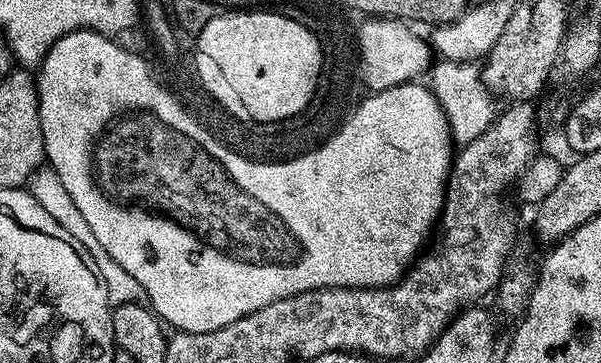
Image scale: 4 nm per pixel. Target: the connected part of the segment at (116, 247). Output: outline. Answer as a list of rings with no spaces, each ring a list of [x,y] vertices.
[[[72,31],[53,45],[38,64],[40,75],[36,81],[36,108],[42,129],[44,157],[47,166],[58,173],[58,181],[66,188],[66,193],[78,205],[79,212],[90,225],[91,232],[98,239],[98,245],[106,249],[138,285],[142,285],[144,299],[169,328],[190,333],[210,333],[230,325],[258,309],[262,305],[274,305],[286,297],[298,293],[317,291],[327,287],[390,287],[403,279],[425,250],[424,242],[433,234],[444,210],[444,188],[448,185],[448,173],[452,170],[454,144],[442,105],[432,96],[423,82],[403,83],[379,92],[364,112],[356,115],[353,123],[342,132],[320,155],[308,155],[300,163],[288,163],[288,167],[252,167],[228,151],[220,151],[196,123],[188,123],[188,115],[168,99],[168,95],[158,90],[156,83],[150,82],[151,73],[143,54],[135,55],[116,44],[115,38],[99,35],[97,31]]]

